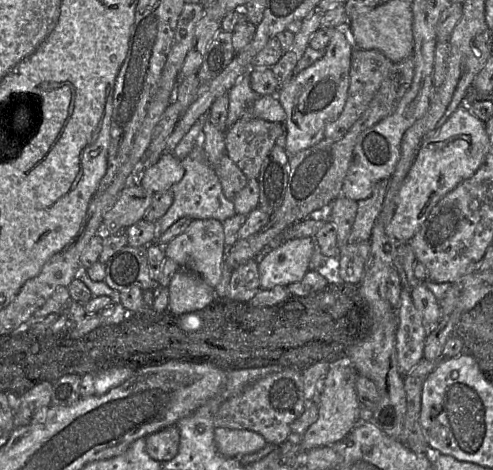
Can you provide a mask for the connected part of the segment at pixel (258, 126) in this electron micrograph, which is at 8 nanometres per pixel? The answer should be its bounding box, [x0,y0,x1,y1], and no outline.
[225,113,284,179]

